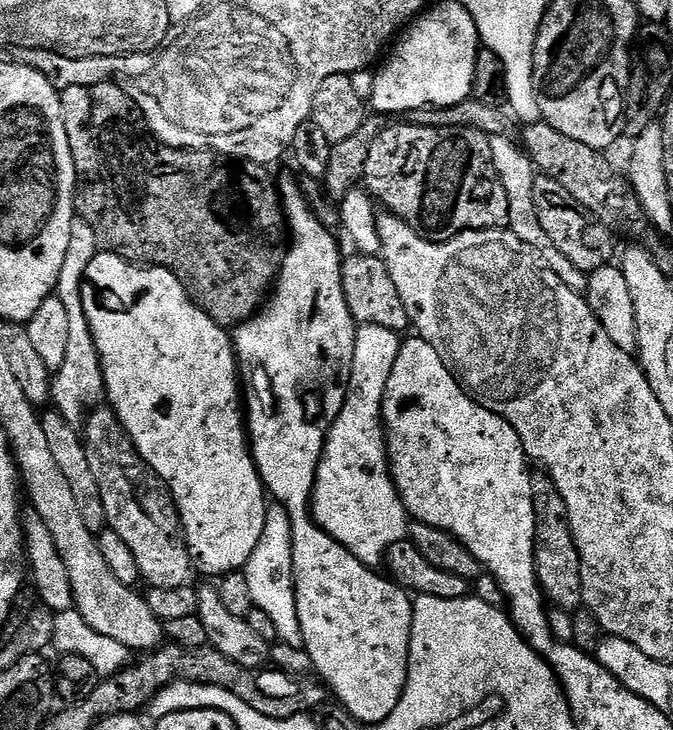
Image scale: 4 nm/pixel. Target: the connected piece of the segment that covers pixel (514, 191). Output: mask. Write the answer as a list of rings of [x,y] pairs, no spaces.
[[[505,134],[493,136],[490,139],[490,158],[494,158],[494,170],[502,182],[502,190],[506,190],[508,228],[515,236],[522,238],[522,242],[526,242],[526,246],[535,250],[536,255],[544,261],[544,265],[550,270],[554,270],[554,274],[558,274],[558,278],[562,278],[562,282],[566,282],[566,286],[570,286],[570,290],[581,294],[587,293],[588,277],[586,273],[578,270],[578,266],[574,266],[574,262],[570,262],[562,255],[562,250],[558,250],[558,246],[554,246],[554,242],[546,235],[546,230],[542,230],[542,222],[538,222],[538,210],[534,210],[534,182],[538,175],[536,165],[533,164],[523,147],[517,141],[515,144],[510,137],[511,135]]]

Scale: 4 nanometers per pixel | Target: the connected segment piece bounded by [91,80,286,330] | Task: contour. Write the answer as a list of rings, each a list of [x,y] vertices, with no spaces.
[[[107,80],[101,84],[95,84],[91,89],[92,132],[96,135],[96,143],[100,149],[102,164],[106,169],[106,183],[108,186],[106,210],[100,215],[100,223],[95,225],[97,245],[103,251],[118,254],[123,260],[129,260],[132,264],[165,268],[173,272],[178,278],[178,282],[182,282],[182,286],[188,291],[190,299],[221,328],[232,330],[246,323],[249,318],[260,311],[266,297],[273,291],[276,278],[280,275],[280,265],[284,262],[284,253],[286,251],[284,205],[280,199],[280,189],[277,181],[274,176],[272,180],[271,174],[268,173],[271,171],[263,164],[241,162],[235,158],[222,156],[218,152],[166,146],[152,135],[152,131],[148,129],[147,122],[144,121],[142,110],[134,102],[134,98],[130,98],[130,94],[126,94],[126,90],[122,90],[122,86],[112,84]]]

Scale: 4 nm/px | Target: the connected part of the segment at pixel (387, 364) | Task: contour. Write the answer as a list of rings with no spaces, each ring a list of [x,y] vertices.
[[[361,324],[357,327],[352,373],[346,385],[348,393],[338,418],[328,432],[328,440],[324,443],[324,453],[316,471],[316,485],[312,491],[310,511],[316,523],[322,530],[326,530],[326,534],[333,536],[339,544],[345,544],[354,554],[354,558],[358,558],[369,566],[380,566],[385,563],[390,546],[394,546],[394,542],[407,537],[410,523],[408,511],[404,509],[396,483],[392,481],[388,442],[382,423],[386,382],[390,378],[390,370],[394,370],[394,361],[398,359],[401,343],[401,333],[386,330],[386,326]]]

